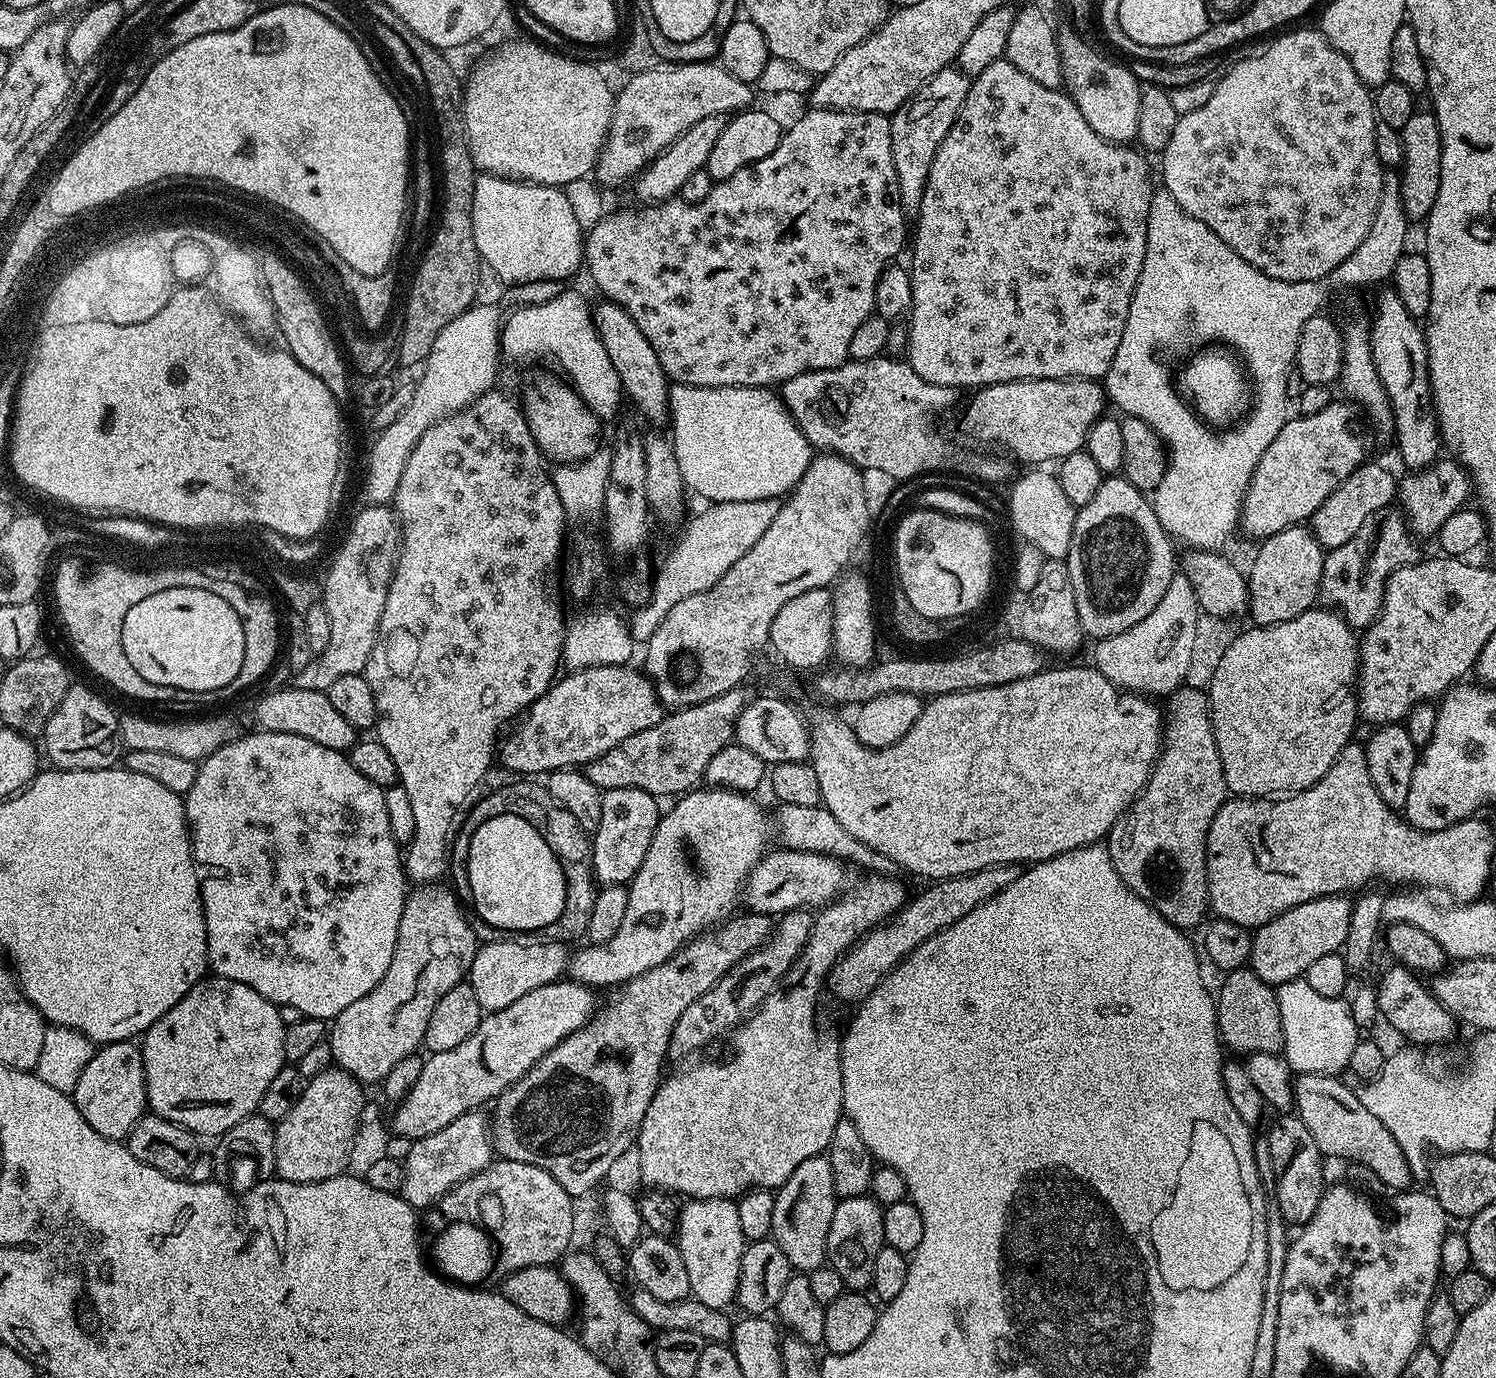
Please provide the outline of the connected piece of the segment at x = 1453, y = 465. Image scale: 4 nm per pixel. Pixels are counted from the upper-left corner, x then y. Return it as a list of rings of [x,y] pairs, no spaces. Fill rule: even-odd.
[[[1454,458],[1444,459],[1437,459],[1436,463],[1429,464],[1423,470],[1409,471],[1408,477],[1399,481],[1398,504],[1406,513],[1412,534],[1417,538],[1435,537],[1446,518],[1465,507],[1469,503],[1468,495],[1473,495],[1474,485],[1468,469],[1463,468]]]

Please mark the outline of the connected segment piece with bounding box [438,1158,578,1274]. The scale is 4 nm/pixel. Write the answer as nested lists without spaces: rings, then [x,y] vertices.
[[[503,1158],[493,1159],[492,1163],[478,1174],[474,1174],[471,1180],[462,1182],[453,1192],[447,1192],[438,1205],[441,1217],[448,1221],[452,1216],[460,1216],[460,1208],[468,1204],[468,1208],[484,1208],[484,1200],[488,1200],[488,1226],[484,1230],[495,1246],[495,1271],[500,1274],[517,1272],[530,1266],[552,1266],[569,1251],[571,1234],[577,1227],[578,1221],[572,1213],[574,1198],[553,1176],[546,1174],[544,1168],[530,1166],[526,1162],[514,1162]]]

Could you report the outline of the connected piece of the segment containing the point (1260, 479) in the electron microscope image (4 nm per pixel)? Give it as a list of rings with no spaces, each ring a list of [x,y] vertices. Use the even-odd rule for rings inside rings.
[[[1333,402],[1326,410],[1318,410],[1318,414],[1293,415],[1278,430],[1274,442],[1266,446],[1266,454],[1262,454],[1244,493],[1239,522],[1242,532],[1263,538],[1311,521],[1318,506],[1366,463],[1368,436],[1356,417],[1357,405],[1343,403]]]

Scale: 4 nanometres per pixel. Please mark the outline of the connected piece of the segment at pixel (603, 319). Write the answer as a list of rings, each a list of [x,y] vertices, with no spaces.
[[[600,302],[604,304],[595,305],[593,313],[593,323],[596,325],[600,334],[600,340],[606,346],[606,352],[613,362],[613,368],[616,371],[615,379],[618,381],[619,387],[624,387],[624,392],[630,399],[636,403],[636,408],[648,420],[653,420],[653,425],[660,426],[664,420],[667,421],[670,416],[670,381],[668,376],[662,370],[662,362],[658,362],[658,354],[654,354],[654,346],[650,346],[650,342],[646,342],[646,334],[642,334],[642,330],[638,330],[638,322],[634,322],[634,318],[630,318],[630,314],[622,306],[611,302]]]

